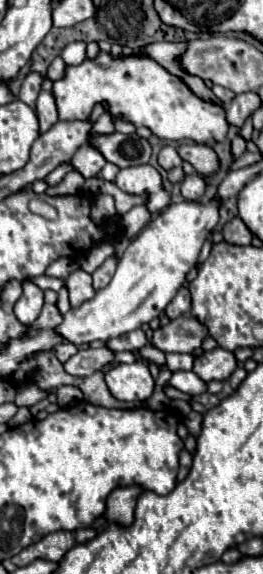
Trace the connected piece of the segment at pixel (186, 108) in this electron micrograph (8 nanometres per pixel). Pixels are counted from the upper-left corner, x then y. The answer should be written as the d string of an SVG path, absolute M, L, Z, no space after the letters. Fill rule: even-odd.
M97 54L95 60L85 60L79 66L67 66L65 78L53 82L59 120L85 120L97 102L109 106L111 116L121 114L135 126L147 126L155 136L165 140L195 140L205 144L223 140L227 134L225 110L217 104L197 98L177 76L169 74L149 56L119 56L113 60L109 54ZM139 60L149 60L139 66Z

